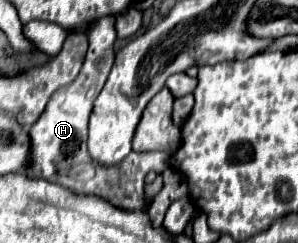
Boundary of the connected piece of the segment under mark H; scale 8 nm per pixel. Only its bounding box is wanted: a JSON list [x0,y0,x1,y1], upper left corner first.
[25,16,189,226]

